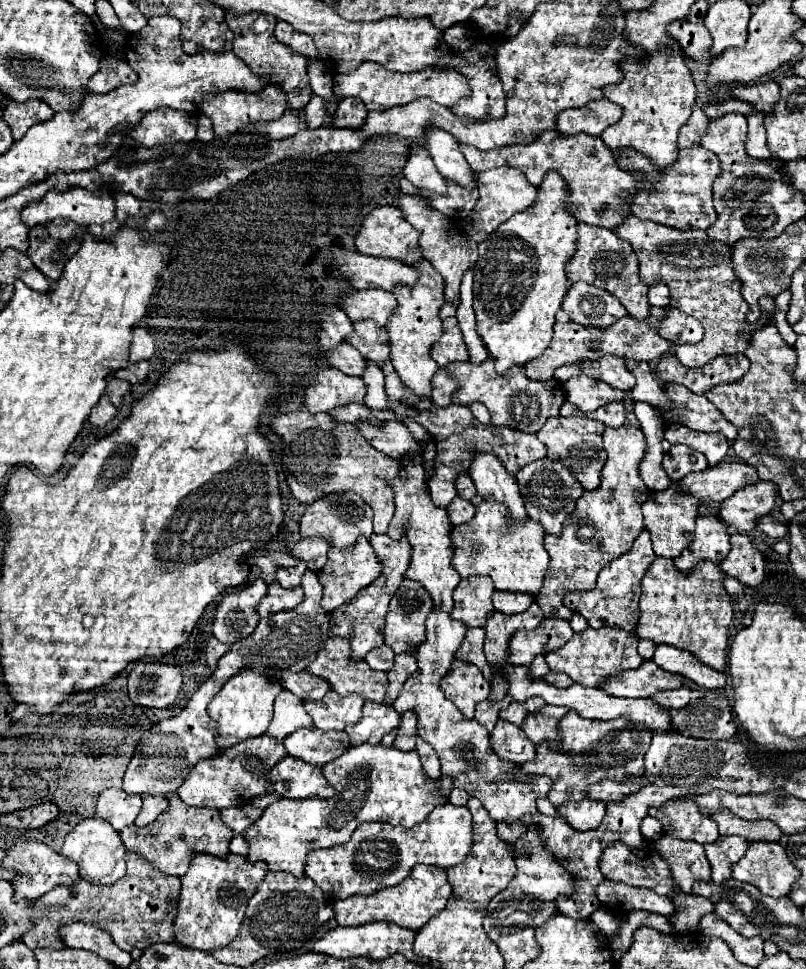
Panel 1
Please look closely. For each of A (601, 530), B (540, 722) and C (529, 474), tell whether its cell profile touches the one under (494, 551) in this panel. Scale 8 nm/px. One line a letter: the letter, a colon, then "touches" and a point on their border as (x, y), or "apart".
A: touches (547, 566)
B: apart
C: touches (539, 524)

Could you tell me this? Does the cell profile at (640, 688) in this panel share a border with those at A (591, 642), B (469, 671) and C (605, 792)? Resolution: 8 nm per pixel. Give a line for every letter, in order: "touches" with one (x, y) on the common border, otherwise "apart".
A: touches (622, 672)
B: apart
C: apart

